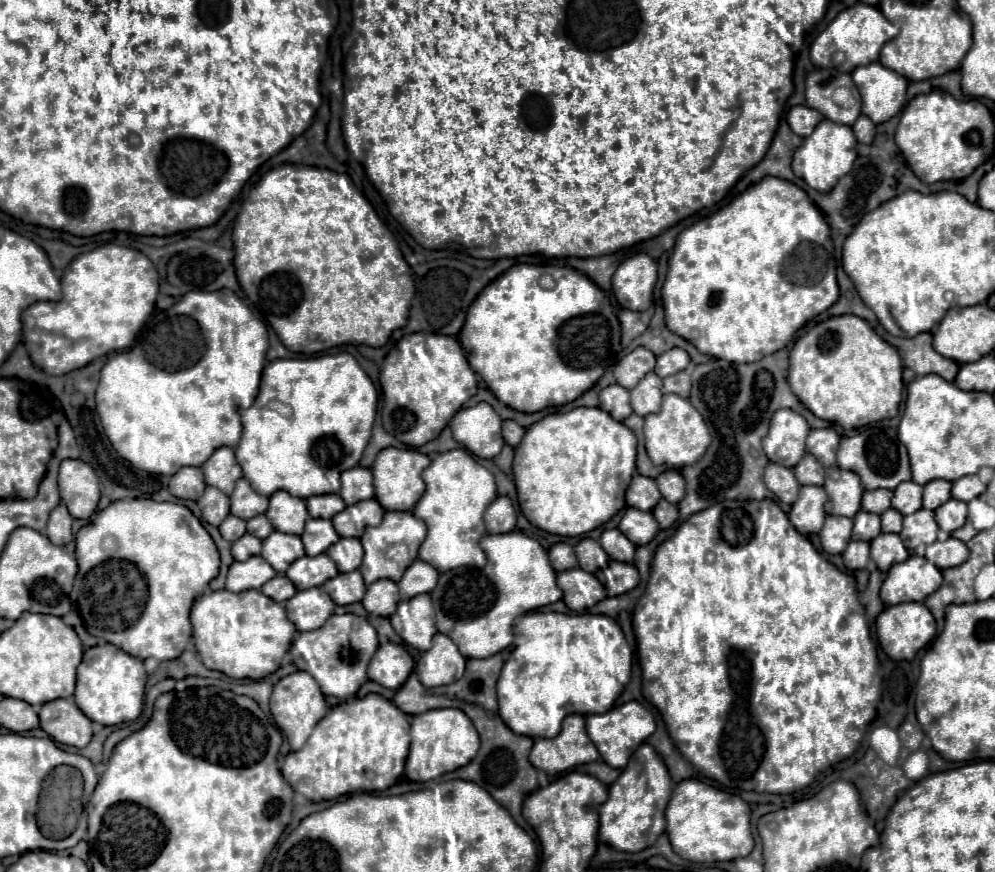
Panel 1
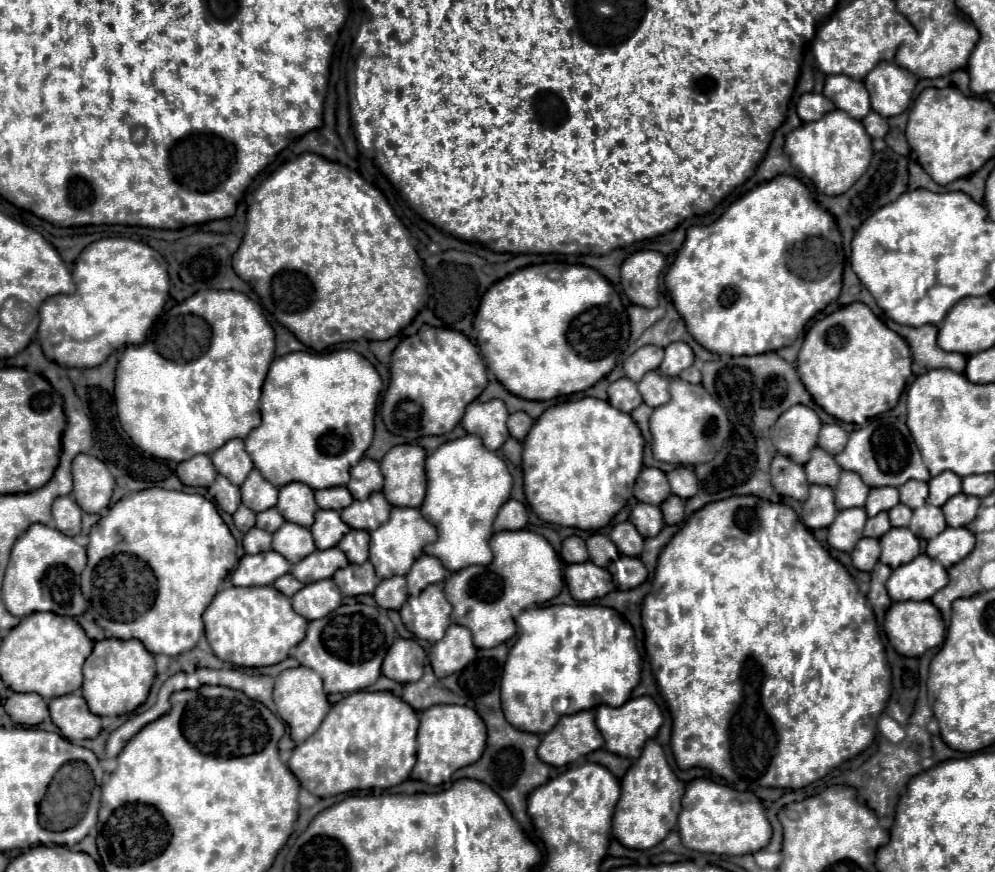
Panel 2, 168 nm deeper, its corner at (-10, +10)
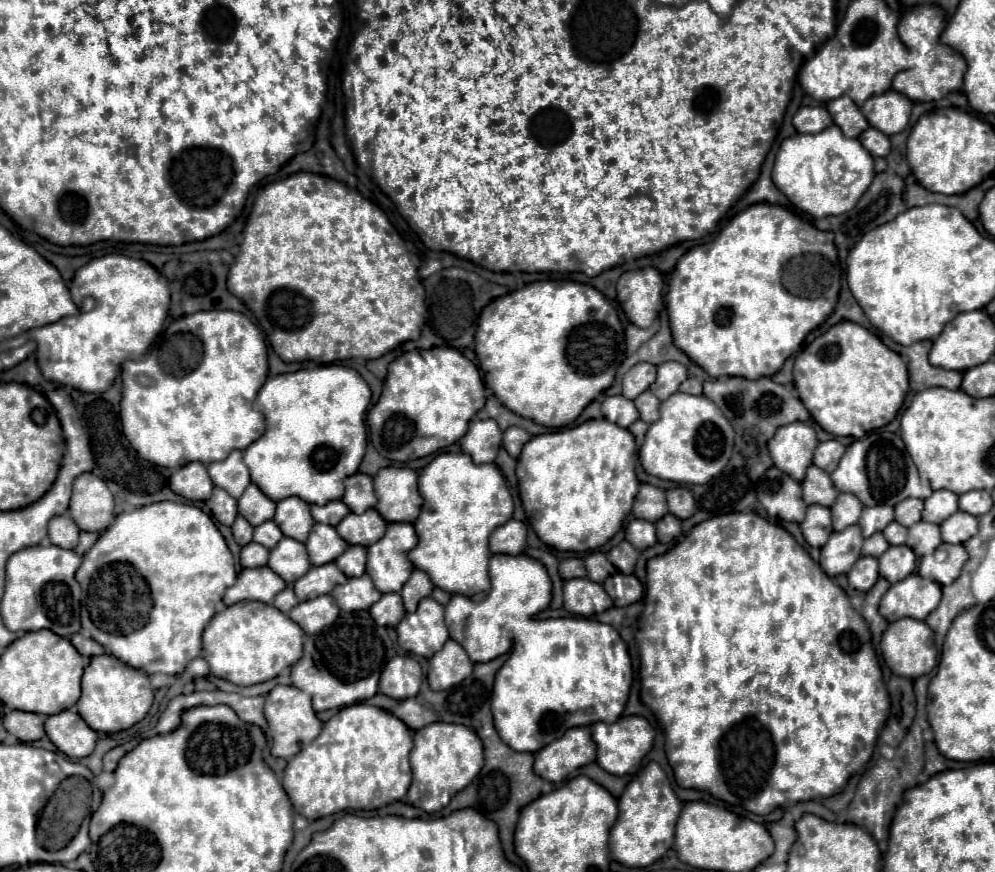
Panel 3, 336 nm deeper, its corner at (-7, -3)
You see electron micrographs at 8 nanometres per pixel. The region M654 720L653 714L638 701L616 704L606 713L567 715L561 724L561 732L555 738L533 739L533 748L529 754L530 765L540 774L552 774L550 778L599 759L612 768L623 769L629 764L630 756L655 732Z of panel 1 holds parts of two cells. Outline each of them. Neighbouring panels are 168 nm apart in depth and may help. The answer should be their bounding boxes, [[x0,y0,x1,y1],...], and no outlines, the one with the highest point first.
[[585,701,656,769],[529,714,601,778]]

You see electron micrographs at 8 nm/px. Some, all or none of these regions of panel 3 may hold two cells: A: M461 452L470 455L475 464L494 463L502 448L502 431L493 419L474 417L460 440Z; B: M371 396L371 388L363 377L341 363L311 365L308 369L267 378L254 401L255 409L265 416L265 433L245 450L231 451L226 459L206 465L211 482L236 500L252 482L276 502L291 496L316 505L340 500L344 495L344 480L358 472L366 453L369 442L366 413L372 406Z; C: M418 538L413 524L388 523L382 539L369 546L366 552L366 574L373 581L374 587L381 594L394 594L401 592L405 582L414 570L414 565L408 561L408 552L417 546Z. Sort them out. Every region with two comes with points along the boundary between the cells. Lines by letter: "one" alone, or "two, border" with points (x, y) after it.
A: one
B: two, border (242, 450), (242, 462), (248, 468), (251, 482)
C: one

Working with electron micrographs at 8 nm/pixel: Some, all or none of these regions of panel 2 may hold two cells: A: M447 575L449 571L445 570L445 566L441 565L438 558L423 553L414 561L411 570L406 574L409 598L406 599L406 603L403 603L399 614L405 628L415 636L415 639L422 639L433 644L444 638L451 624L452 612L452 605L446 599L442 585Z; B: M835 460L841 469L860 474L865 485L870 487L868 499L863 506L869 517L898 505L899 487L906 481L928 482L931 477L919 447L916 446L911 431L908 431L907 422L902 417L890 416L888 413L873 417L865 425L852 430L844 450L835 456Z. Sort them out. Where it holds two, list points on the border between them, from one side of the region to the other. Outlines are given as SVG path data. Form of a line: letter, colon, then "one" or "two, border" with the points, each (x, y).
A: two, border (441, 584), (439, 582), (431, 583), (414, 596), (409, 595)
B: two, border (870, 487), (881, 485), (898, 487)

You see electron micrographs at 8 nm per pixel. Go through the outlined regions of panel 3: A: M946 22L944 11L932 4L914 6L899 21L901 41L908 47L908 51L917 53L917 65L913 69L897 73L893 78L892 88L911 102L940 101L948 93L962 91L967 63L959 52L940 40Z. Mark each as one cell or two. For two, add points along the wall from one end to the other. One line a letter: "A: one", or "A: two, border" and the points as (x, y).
A: one

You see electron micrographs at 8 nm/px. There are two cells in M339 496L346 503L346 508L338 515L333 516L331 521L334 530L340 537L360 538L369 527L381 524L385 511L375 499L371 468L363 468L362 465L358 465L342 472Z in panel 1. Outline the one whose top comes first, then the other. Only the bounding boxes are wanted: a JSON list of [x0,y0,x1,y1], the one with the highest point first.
[[339,465,375,505],[331,498,384,538]]

